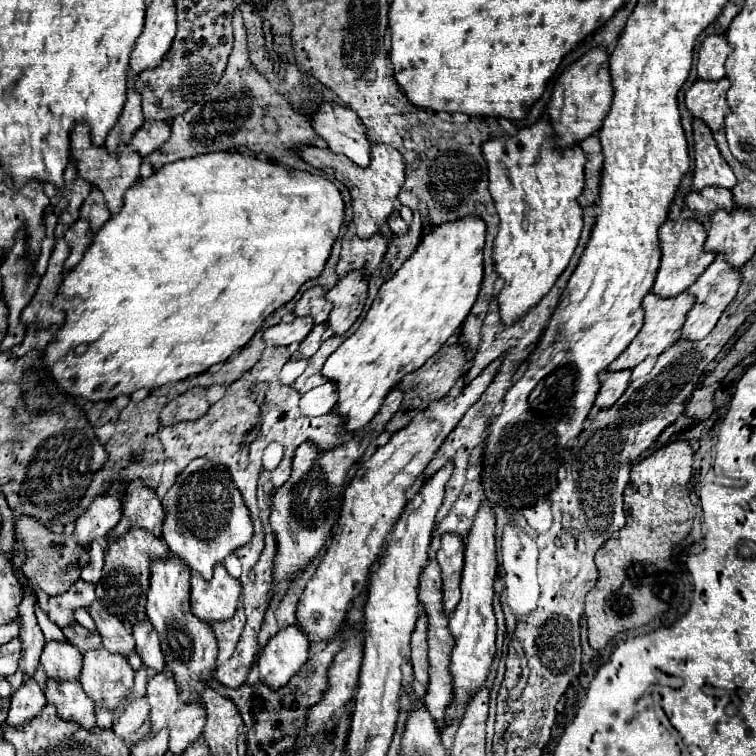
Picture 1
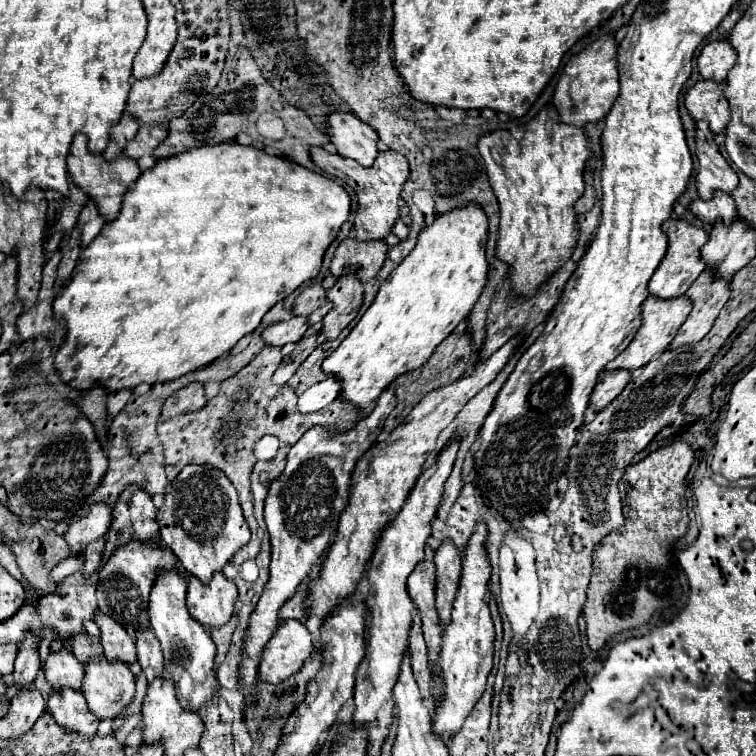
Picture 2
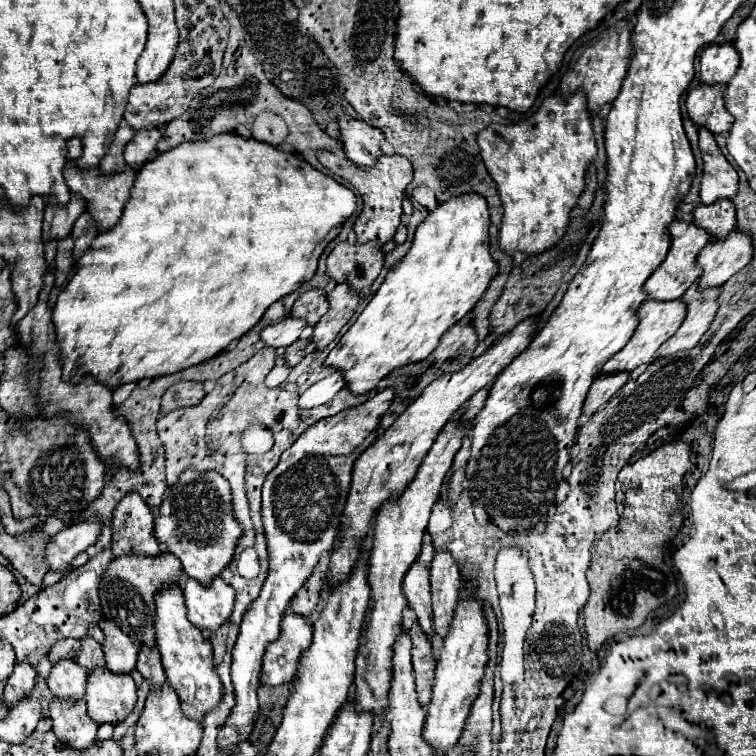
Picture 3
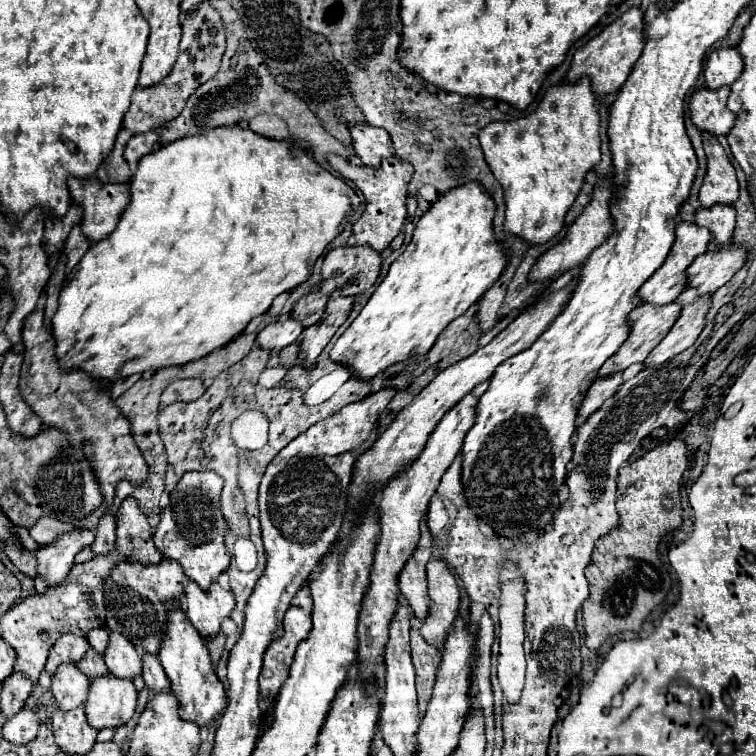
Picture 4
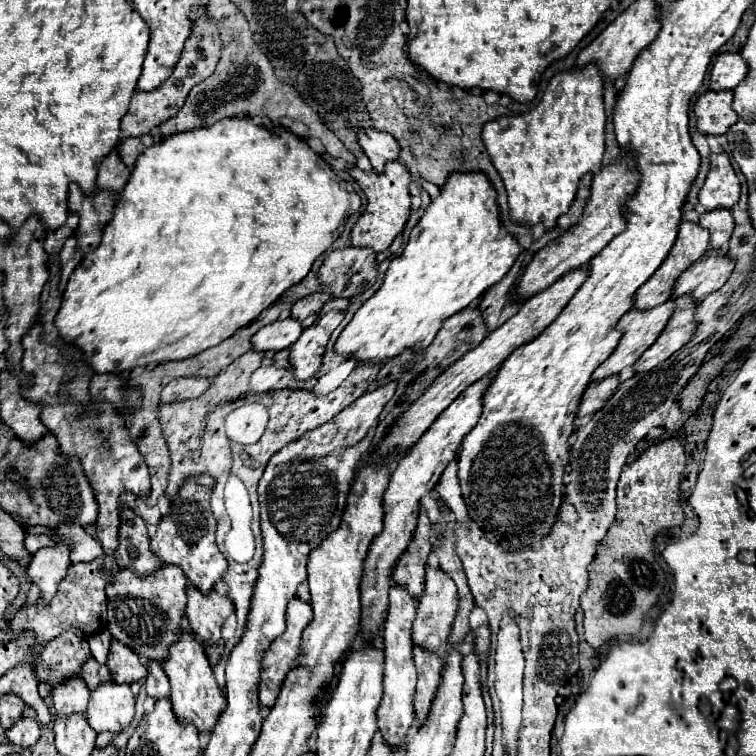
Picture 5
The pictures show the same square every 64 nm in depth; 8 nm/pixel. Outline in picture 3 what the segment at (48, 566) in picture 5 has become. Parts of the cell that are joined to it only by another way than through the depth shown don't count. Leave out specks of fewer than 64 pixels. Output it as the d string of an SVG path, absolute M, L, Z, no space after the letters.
M90 518L86 522L78 522L58 532L52 538L52 544L48 544L48 552L44 554L48 556L50 570L66 570L76 554L84 552L98 540L102 526L104 524L100 520Z

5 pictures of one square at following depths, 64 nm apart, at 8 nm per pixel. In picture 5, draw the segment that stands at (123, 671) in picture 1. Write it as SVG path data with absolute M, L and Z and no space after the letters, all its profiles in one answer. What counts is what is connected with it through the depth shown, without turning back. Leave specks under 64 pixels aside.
M114 680L100 684L90 692L90 702L86 710L88 724L100 732L122 732L134 718L136 698L128 684L116 684Z

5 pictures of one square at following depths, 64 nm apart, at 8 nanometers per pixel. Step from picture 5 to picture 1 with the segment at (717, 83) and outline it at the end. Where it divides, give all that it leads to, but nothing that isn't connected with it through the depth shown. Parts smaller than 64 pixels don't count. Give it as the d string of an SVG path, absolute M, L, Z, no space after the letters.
M706 36L698 50L698 76L704 80L720 80L726 76L724 62L730 56L730 46L724 36Z

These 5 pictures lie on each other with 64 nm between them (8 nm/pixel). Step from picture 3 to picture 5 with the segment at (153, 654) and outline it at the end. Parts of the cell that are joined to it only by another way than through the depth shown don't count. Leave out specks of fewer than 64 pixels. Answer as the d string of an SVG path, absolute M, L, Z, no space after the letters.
M152 660L148 662L148 676L146 676L146 690L152 698L164 698L164 696L170 696L170 682L168 682L168 676L164 674L162 670L162 664L158 660Z

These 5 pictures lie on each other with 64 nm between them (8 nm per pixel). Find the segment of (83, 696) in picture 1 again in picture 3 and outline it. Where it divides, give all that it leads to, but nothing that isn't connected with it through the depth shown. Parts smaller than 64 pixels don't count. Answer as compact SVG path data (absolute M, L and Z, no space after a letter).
M54 698L50 702L50 718L54 722L56 736L76 750L84 750L96 740L98 724L86 714L86 702L82 698Z

